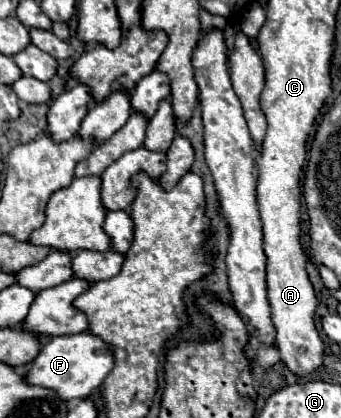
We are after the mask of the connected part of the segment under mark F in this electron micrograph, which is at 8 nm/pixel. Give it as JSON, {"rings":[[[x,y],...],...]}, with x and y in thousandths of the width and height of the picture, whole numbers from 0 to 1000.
{"rings":[[[235,794],[211,804],[164,804],[129,818],[111,852],[88,866],[76,885],[76,914],[106,919],[141,933],[158,933],[188,962],[211,952],[252,952],[270,933],[282,933],[317,890],[328,885],[334,861],[317,828],[264,794]]]}

